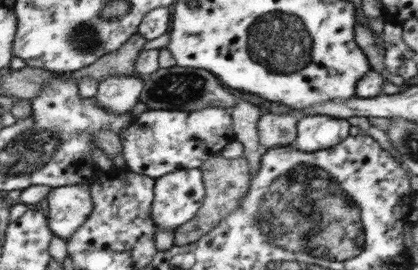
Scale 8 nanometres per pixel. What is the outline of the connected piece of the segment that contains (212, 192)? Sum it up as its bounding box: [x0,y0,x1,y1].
[173,154,251,246]

